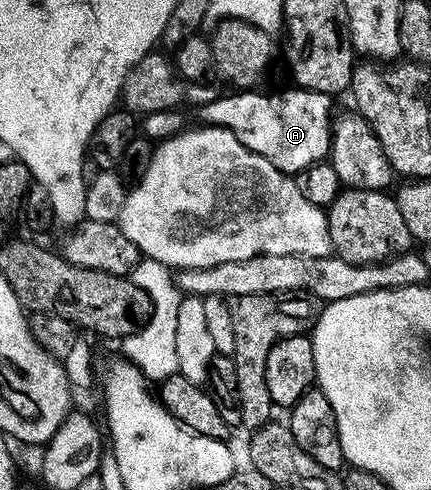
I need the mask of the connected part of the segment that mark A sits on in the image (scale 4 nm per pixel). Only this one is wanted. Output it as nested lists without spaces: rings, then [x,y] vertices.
[[[242,89],[237,93],[230,93],[234,95],[226,95],[223,99],[211,98],[209,101],[201,104],[200,111],[202,111],[201,122],[212,127],[227,127],[237,139],[248,149],[252,149],[252,153],[260,153],[260,157],[264,157],[268,161],[272,161],[272,165],[276,165],[276,169],[280,169],[286,175],[291,177],[297,176],[299,171],[303,171],[306,167],[311,167],[313,163],[323,162],[330,153],[330,137],[332,134],[332,114],[330,115],[330,103],[332,103],[331,96],[324,93],[316,93],[315,91],[308,91],[305,89],[293,89],[294,91],[274,91],[271,95],[261,95],[261,90],[258,89]]]

